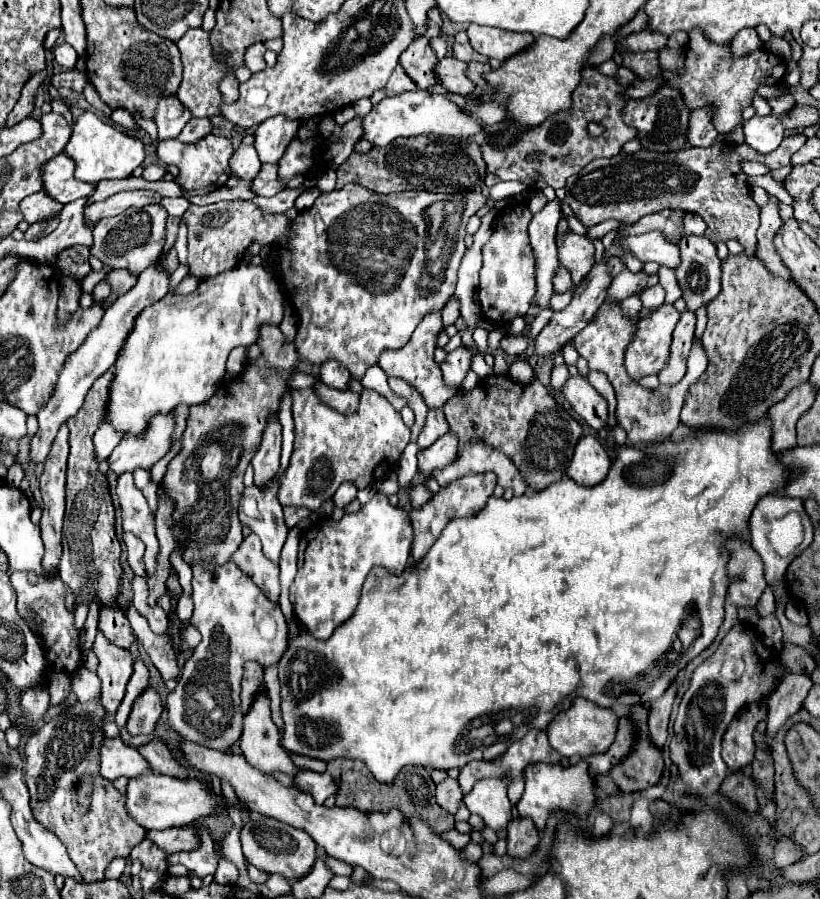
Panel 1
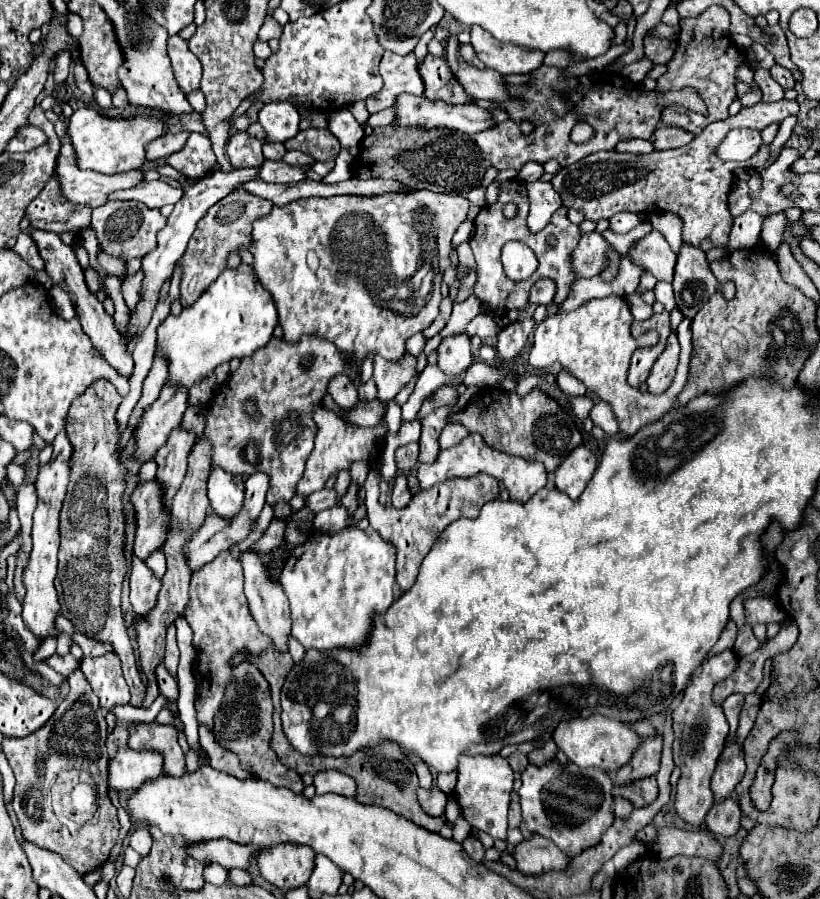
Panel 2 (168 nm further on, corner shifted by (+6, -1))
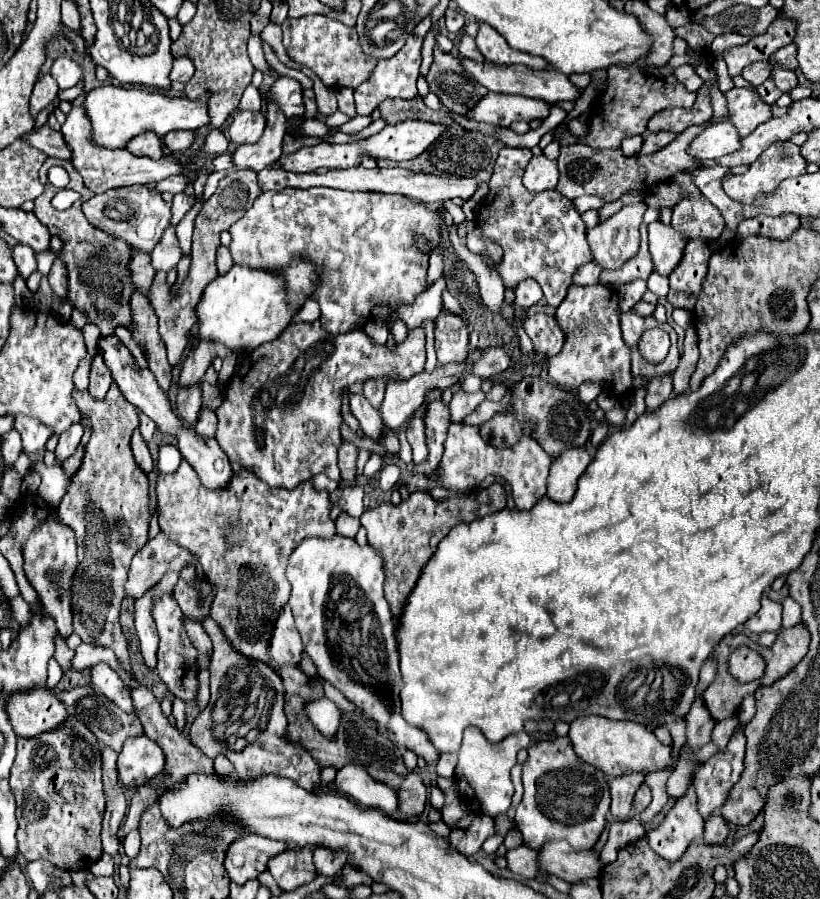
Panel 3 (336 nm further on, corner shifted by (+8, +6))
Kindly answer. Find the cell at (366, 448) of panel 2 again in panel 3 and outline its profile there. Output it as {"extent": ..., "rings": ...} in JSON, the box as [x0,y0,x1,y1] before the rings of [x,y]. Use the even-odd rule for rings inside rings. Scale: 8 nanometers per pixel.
{"extent":[312,474,340,492],"rings":[[[314,474],[314,476],[312,476],[312,486],[314,486],[316,490],[332,492],[332,490],[336,490],[340,484],[334,482],[334,480],[330,480],[326,474]]]}

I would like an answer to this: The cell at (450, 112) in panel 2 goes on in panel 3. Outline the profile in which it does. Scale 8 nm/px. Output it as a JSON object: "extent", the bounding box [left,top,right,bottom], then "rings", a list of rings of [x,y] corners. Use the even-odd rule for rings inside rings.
{"extent":[462,92,550,126],"rings":[[[488,92],[474,108],[462,114],[462,118],[486,122],[492,126],[510,126],[516,120],[530,122],[534,118],[546,118],[548,110],[550,110],[548,104],[534,98]]]}

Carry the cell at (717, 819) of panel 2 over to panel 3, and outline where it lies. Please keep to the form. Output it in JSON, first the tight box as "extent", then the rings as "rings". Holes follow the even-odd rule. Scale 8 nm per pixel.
{"extent":[704,812,728,844],"rings":[[[714,812],[708,820],[706,820],[706,826],[704,826],[704,840],[708,844],[722,844],[728,836],[728,822],[722,818],[720,812]]]}

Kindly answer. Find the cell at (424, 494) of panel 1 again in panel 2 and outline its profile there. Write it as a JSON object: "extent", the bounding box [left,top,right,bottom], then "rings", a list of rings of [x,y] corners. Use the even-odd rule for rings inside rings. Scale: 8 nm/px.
{"extent":[392,475,412,509],"rings":[[[398,475],[396,481],[394,481],[394,487],[392,487],[392,507],[396,509],[402,509],[408,505],[408,501],[412,499],[408,487],[406,487],[406,475]]]}

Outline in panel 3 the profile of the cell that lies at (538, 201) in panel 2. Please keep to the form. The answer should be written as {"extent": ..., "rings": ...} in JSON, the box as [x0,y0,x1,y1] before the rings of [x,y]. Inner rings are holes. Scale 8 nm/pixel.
{"extent":[524,154,558,194],"rings":[[[544,154],[538,158],[532,158],[524,172],[524,186],[530,188],[530,192],[540,194],[546,190],[554,190],[558,182],[558,168],[556,160],[548,160]]]}

